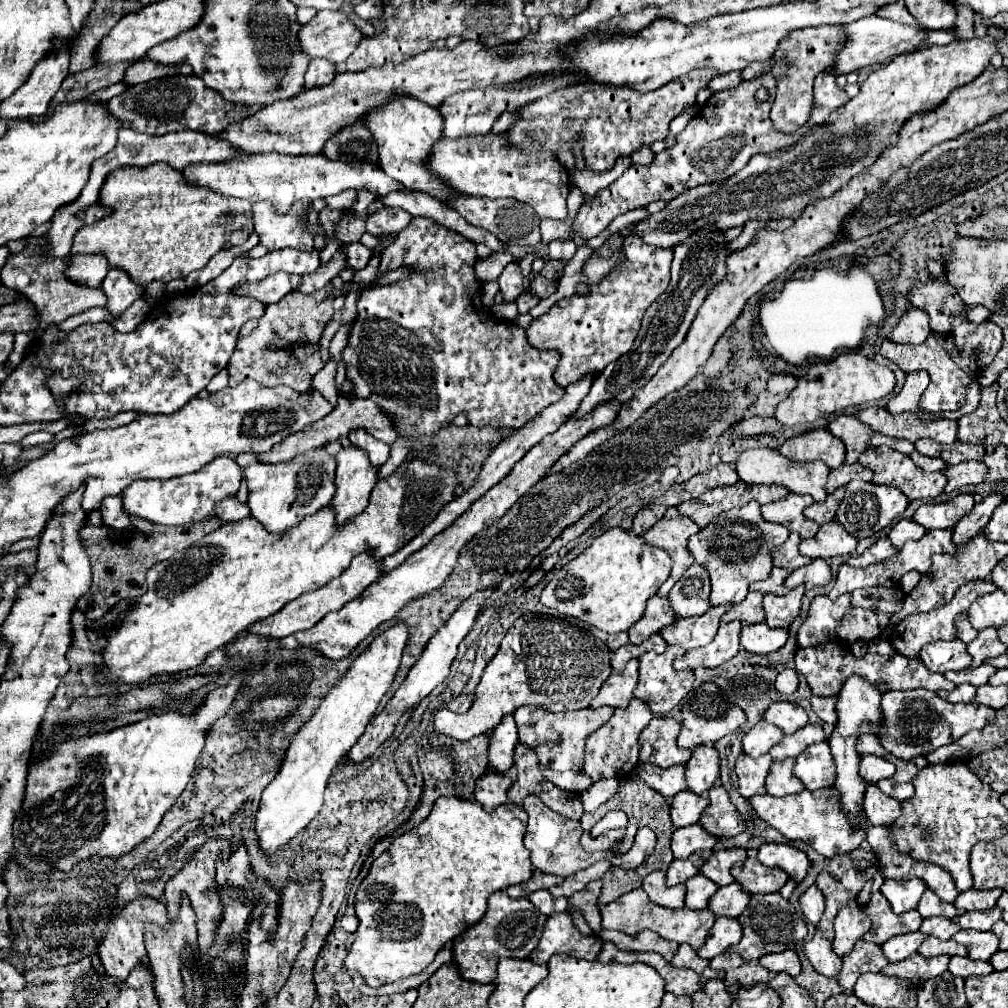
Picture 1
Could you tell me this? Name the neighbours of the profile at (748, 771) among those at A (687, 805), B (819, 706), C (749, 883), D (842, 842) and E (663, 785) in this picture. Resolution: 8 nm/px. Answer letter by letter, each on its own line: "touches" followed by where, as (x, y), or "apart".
A: apart
B: apart
C: apart
D: touches (757, 793)
E: apart

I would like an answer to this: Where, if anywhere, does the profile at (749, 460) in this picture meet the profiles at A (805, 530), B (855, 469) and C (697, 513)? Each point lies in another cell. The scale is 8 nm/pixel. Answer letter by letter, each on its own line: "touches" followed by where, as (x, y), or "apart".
A: touches (804, 494)
B: touches (826, 482)
C: touches (767, 484)

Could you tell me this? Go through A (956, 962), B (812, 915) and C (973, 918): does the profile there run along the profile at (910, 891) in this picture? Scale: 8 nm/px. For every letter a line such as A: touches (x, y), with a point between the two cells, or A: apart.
A: apart
B: apart
C: apart

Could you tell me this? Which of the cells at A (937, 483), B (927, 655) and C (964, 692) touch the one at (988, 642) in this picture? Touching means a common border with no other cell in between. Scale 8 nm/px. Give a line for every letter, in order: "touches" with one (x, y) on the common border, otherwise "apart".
A: apart
B: touches (969, 654)
C: apart

